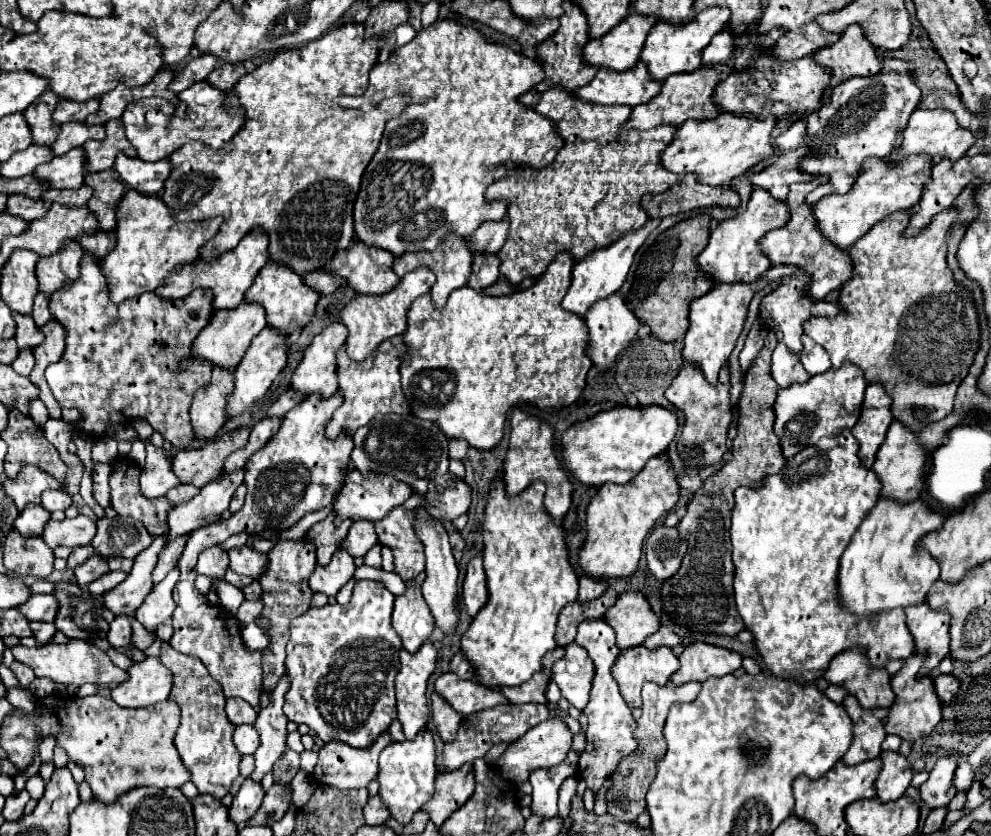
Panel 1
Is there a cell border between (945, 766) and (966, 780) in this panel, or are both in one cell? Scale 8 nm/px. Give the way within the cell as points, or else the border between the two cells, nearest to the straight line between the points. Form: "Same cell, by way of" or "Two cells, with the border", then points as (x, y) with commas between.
Two cells, with the border (959, 792), (956, 789), (954, 780), (955, 772), (959, 765), (960, 754)

